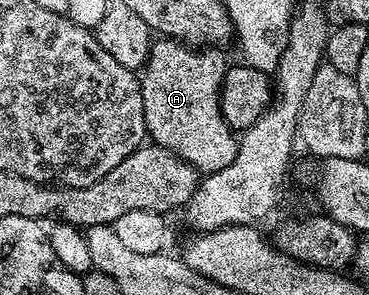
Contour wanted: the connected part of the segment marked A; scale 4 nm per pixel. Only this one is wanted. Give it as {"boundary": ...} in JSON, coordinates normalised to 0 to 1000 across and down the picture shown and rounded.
{"boundary":[[[434,125],[412,139],[398,220],[382,251],[388,376],[407,478],[423,495],[444,495],[550,597],[631,556],[631,529],[642,529],[648,498],[640,444],[610,407],[593,349],[593,322],[604,312],[604,261],[615,254],[621,220],[618,200],[604,200],[604,176],[593,163],[531,163],[504,142],[480,142],[472,129]]]}

